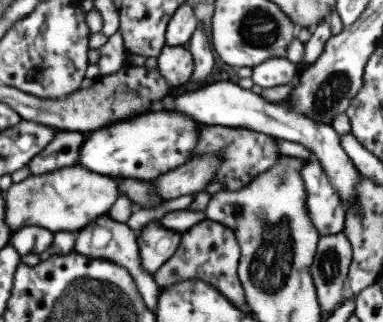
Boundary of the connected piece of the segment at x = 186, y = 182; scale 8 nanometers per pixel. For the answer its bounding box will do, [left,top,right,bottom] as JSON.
[153,155,221,202]

